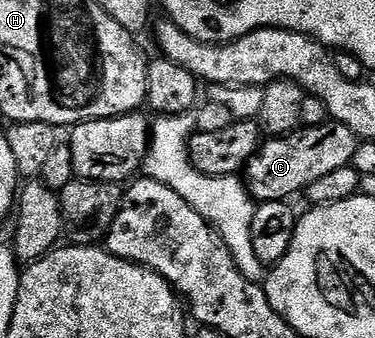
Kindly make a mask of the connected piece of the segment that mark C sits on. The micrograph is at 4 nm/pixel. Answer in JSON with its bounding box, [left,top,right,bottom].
[243,119,359,202]

